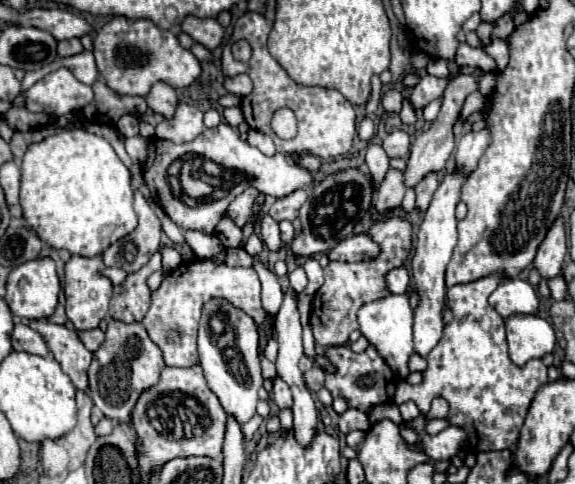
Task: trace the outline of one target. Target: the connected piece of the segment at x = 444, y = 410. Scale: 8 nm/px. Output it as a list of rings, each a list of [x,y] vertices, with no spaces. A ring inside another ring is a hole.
[[[434,398],[432,400],[432,408],[430,408],[430,412],[426,414],[426,422],[430,422],[430,420],[434,420],[436,416],[448,416],[448,402],[444,400],[444,398]]]

